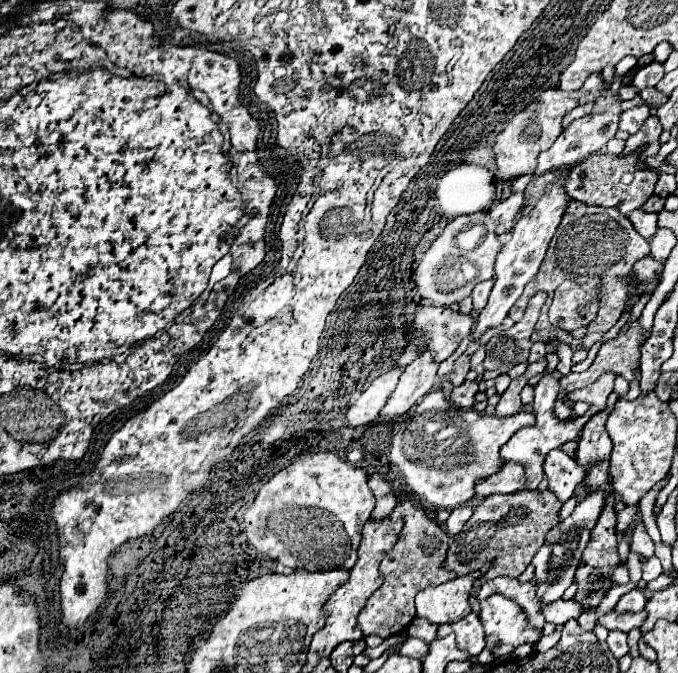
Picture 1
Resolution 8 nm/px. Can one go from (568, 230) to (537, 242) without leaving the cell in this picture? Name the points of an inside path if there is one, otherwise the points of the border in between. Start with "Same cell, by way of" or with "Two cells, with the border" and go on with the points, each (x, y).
Two cells, with the border (508, 316), (510, 309), (521, 297), (527, 284), (537, 275), (540, 265), (546, 256), (551, 238), (555, 235), (561, 223), (570, 199)

